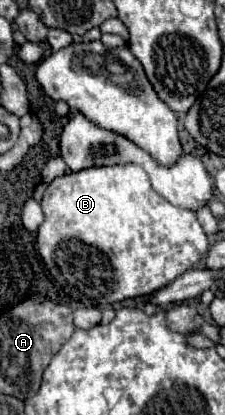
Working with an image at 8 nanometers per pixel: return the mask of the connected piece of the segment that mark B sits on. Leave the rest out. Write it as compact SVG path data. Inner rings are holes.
M134 163L88 167L56 177L40 203L46 219L38 229L38 253L62 289L72 299L90 307L152 295L156 289L170 285L178 275L192 269L208 251L208 239L196 215L188 209L178 209L160 197L152 189L148 173Z

